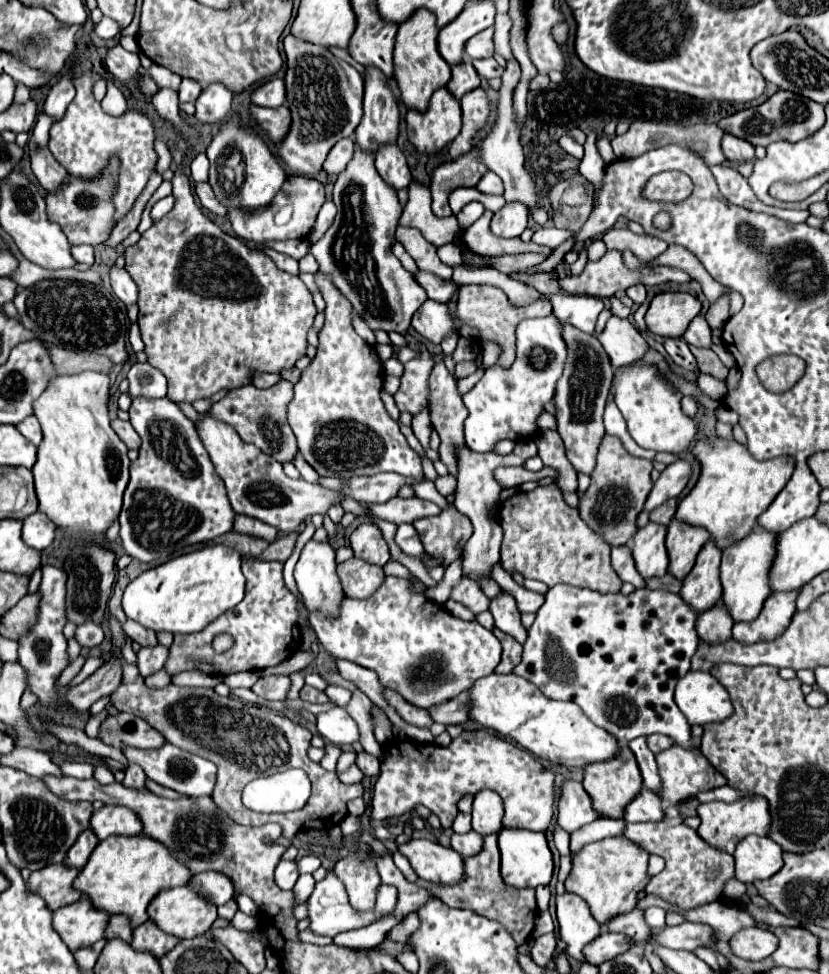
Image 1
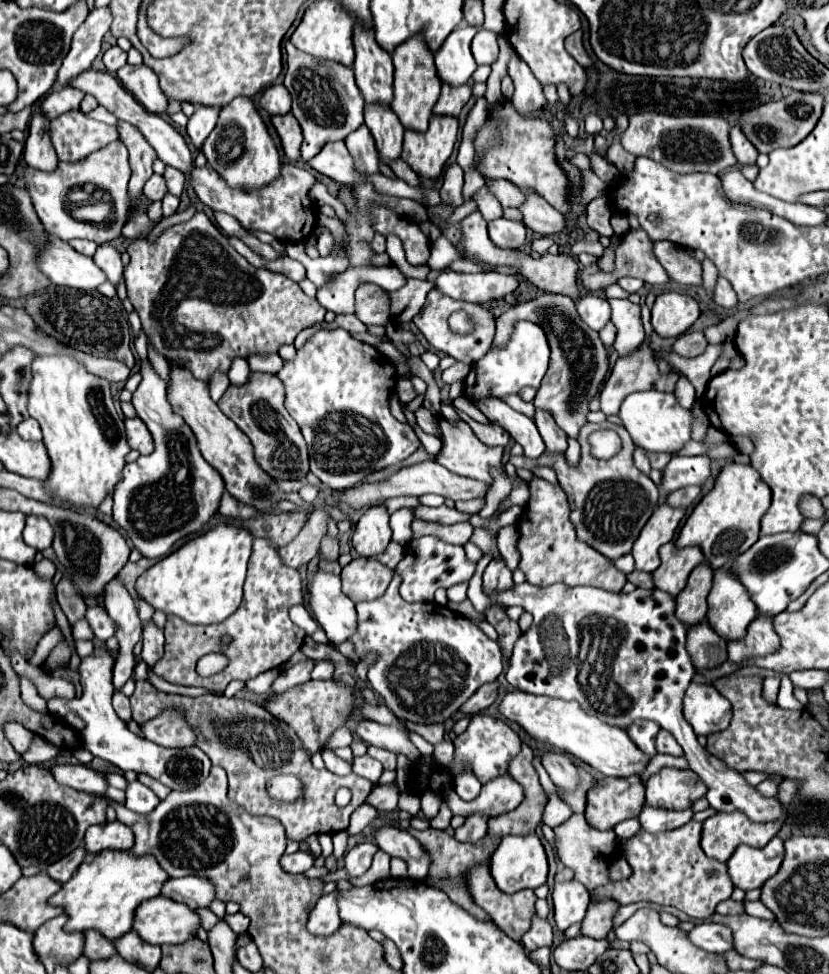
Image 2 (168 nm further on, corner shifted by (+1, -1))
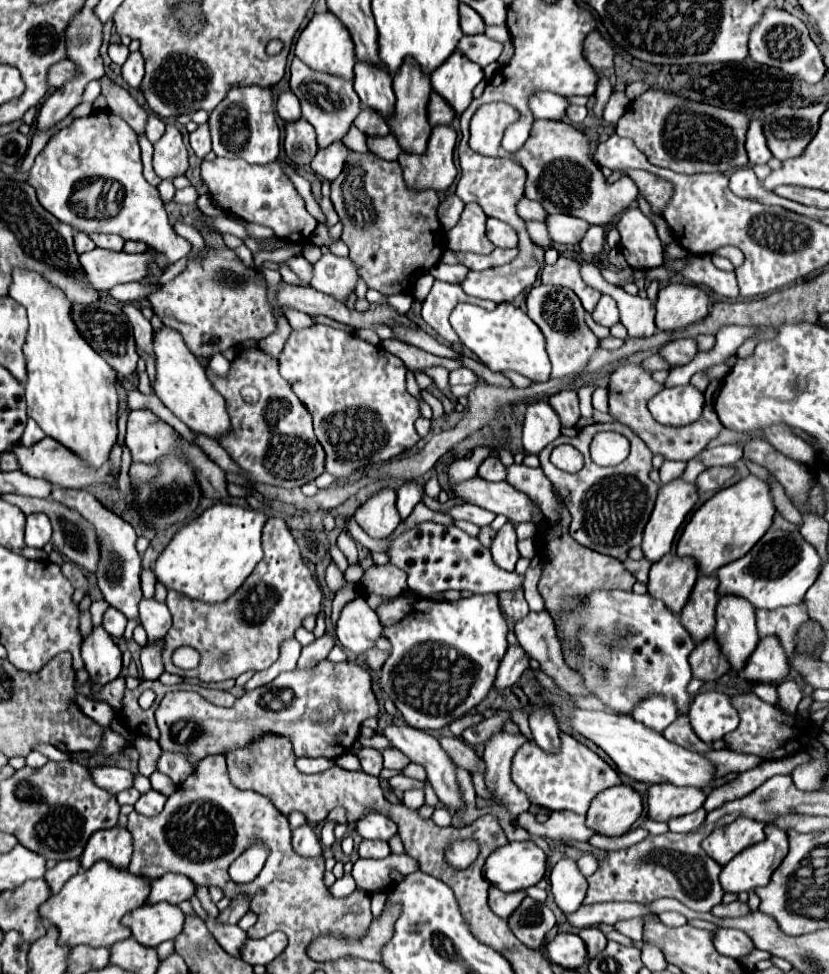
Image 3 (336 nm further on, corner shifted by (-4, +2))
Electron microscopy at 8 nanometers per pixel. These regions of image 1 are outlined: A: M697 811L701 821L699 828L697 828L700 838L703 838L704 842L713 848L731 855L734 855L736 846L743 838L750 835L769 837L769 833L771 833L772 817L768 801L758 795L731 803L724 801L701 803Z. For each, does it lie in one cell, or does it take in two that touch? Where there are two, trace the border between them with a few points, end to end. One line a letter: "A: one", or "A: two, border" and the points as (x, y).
A: one

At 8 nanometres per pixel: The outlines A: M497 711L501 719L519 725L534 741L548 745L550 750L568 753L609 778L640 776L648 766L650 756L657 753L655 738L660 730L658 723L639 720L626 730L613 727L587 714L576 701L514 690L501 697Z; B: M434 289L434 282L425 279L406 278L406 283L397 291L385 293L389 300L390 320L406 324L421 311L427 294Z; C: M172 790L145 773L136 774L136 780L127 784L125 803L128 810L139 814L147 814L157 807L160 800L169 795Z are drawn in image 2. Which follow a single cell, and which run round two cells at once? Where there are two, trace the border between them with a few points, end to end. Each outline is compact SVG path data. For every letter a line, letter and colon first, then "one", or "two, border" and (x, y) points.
A: two, border (626, 730), (630, 740), (649, 756)
B: one
C: two, border (136, 780), (146, 785), (160, 799)

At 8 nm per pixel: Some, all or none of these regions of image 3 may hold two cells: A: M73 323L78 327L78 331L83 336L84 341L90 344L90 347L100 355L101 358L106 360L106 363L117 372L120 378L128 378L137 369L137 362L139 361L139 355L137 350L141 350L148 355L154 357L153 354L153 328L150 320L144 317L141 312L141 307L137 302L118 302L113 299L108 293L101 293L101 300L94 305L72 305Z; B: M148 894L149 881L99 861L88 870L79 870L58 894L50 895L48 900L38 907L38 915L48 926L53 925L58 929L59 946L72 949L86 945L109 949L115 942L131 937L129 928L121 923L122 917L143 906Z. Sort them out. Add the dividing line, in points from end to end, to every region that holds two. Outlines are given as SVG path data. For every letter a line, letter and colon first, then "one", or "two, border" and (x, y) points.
A: two, border (123, 303), (122, 311), (131, 325), (134, 344), (137, 349)
B: one

